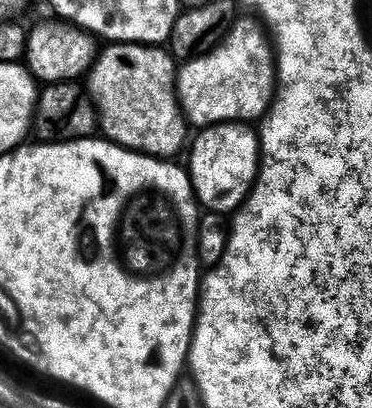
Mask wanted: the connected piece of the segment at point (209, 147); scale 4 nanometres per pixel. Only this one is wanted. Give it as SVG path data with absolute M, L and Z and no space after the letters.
M236 122L209 124L204 129L192 143L193 159L187 162L187 169L193 180L193 189L197 192L198 203L206 211L214 210L217 214L229 216L245 205L257 185L263 169L261 140L256 129L249 130L253 128Z

